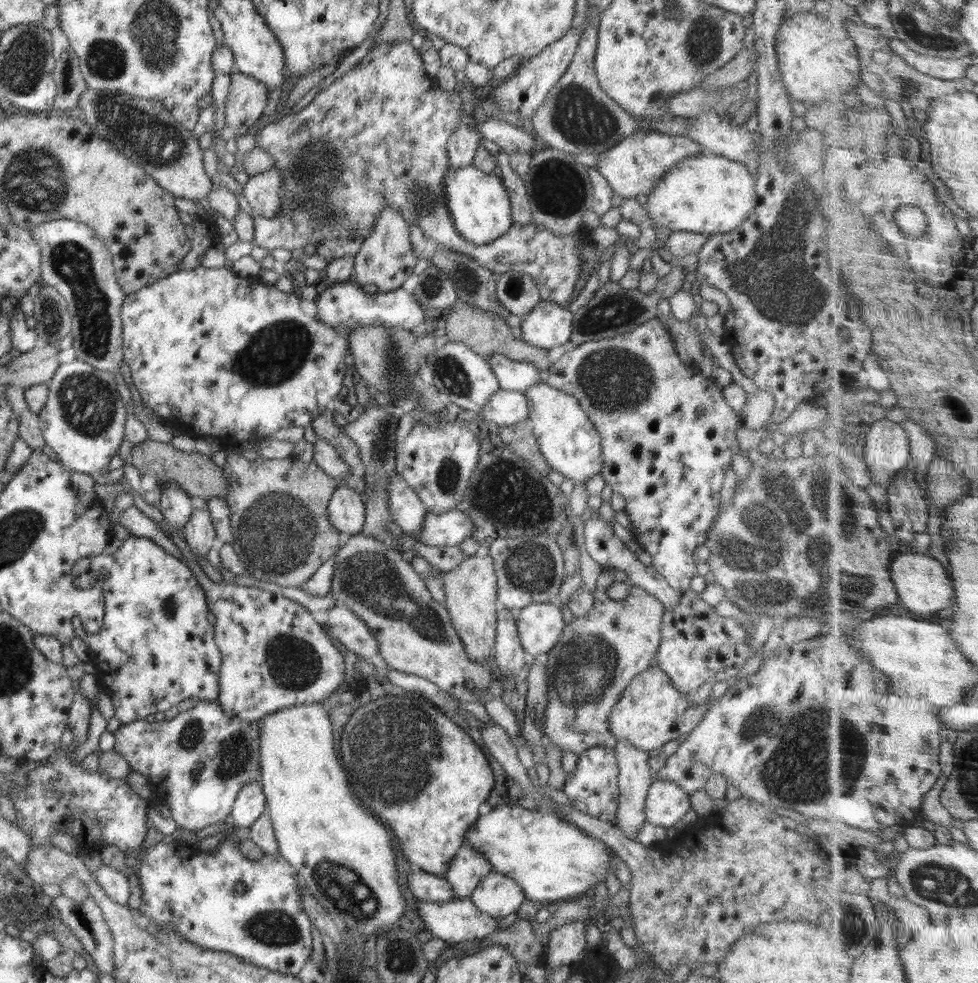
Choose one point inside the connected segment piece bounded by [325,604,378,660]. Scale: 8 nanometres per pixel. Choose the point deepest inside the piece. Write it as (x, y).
(350, 630)

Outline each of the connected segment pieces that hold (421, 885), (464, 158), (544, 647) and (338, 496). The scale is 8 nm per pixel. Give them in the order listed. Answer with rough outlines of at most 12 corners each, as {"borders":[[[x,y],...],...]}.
{"borders":[[[412,871],[405,886],[418,901],[458,900],[450,881]],[[459,126],[447,140],[454,168],[473,164],[481,136]],[[556,603],[515,612],[528,658],[558,644],[565,622]],[[338,486],[327,515],[343,536],[365,522],[361,493]]]}

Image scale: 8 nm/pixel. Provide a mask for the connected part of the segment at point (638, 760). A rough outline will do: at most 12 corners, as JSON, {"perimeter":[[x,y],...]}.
{"perimeter":[[629,742],[617,758],[617,827],[635,840],[656,780],[648,751]]}

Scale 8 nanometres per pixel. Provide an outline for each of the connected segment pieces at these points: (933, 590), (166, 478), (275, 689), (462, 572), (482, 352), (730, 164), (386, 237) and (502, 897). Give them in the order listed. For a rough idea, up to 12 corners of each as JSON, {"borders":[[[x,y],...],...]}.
{"borders":[[[896,550],[905,606],[928,618],[956,604],[954,579],[927,553]],[[150,438],[132,448],[141,475],[205,501],[225,498],[224,468],[210,456]],[[173,541],[216,617],[232,722],[321,704],[344,657],[306,607],[213,582]],[[490,555],[443,577],[446,610],[466,654],[495,644],[497,578]],[[468,303],[445,321],[450,341],[489,362],[529,362],[545,374],[548,350],[516,339],[503,318]],[[686,157],[647,194],[647,225],[711,235],[758,204],[743,160]],[[382,207],[353,258],[357,284],[400,288],[417,261],[409,224]],[[491,872],[468,899],[484,914],[518,912],[526,896]]]}

